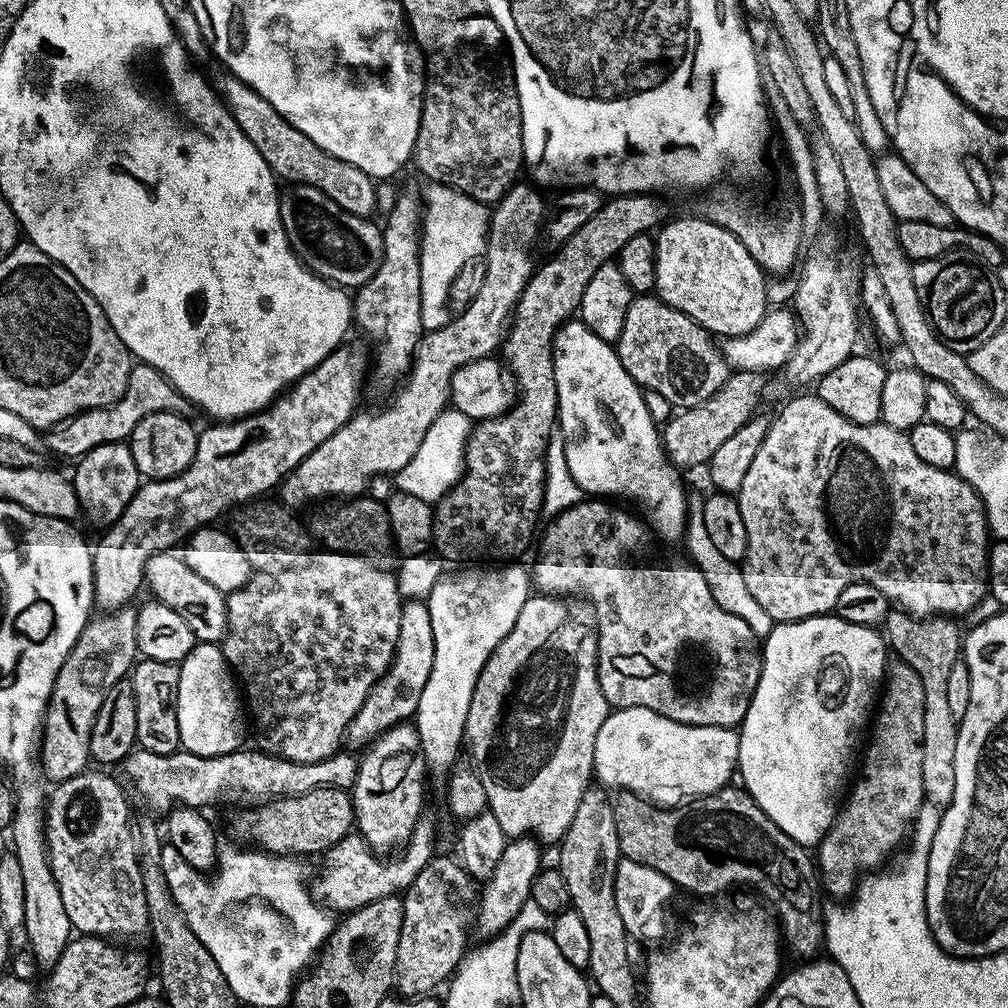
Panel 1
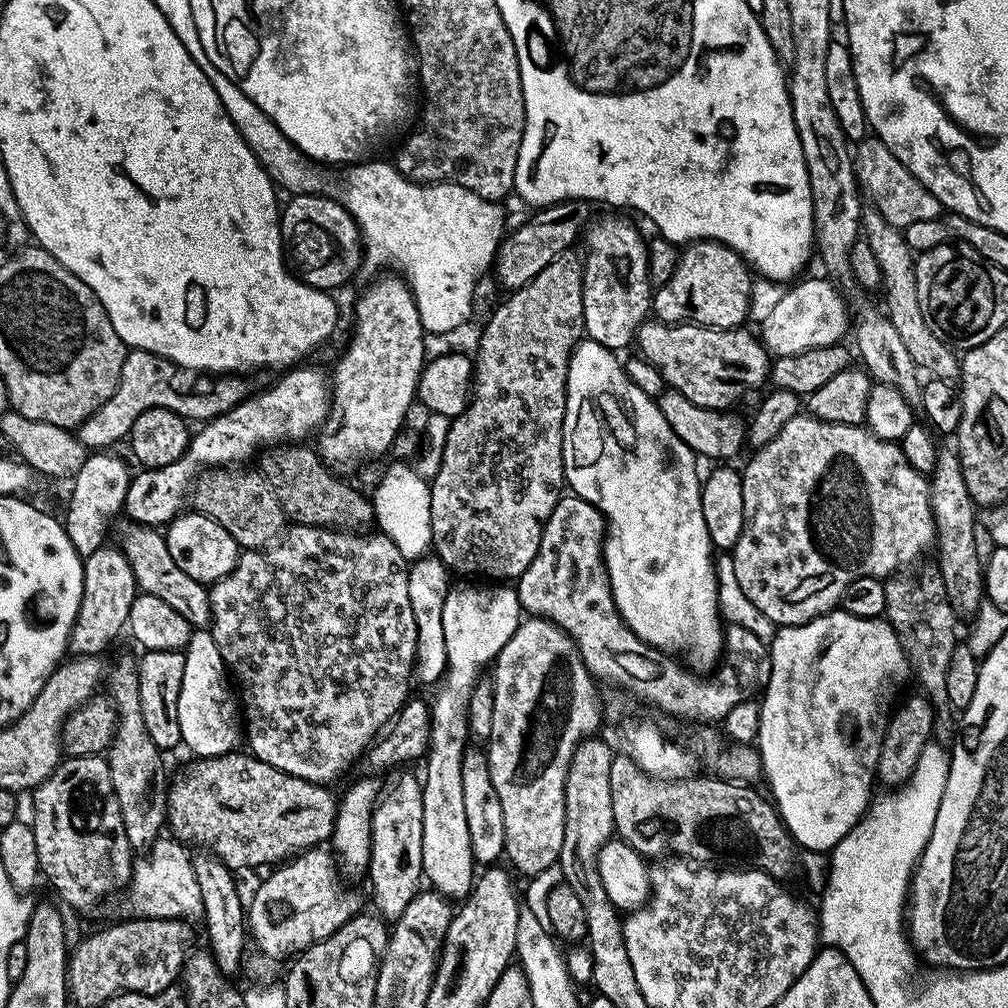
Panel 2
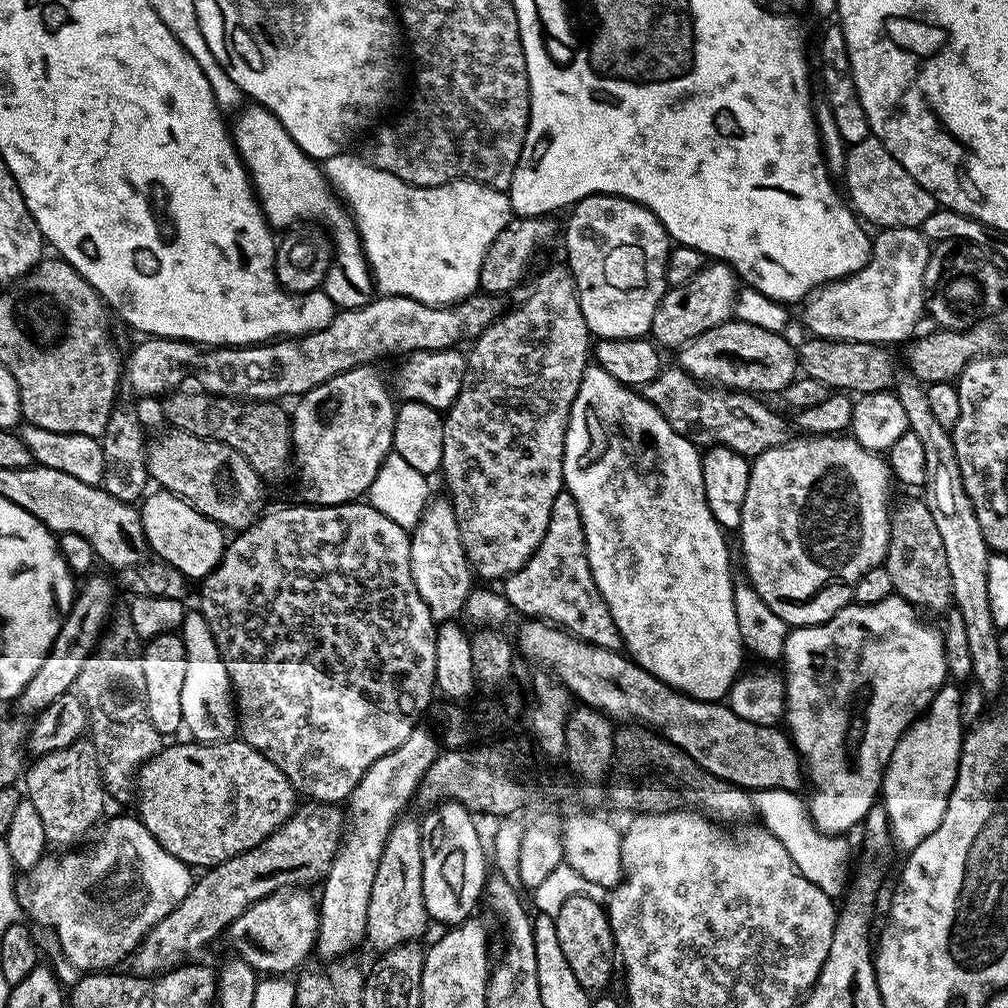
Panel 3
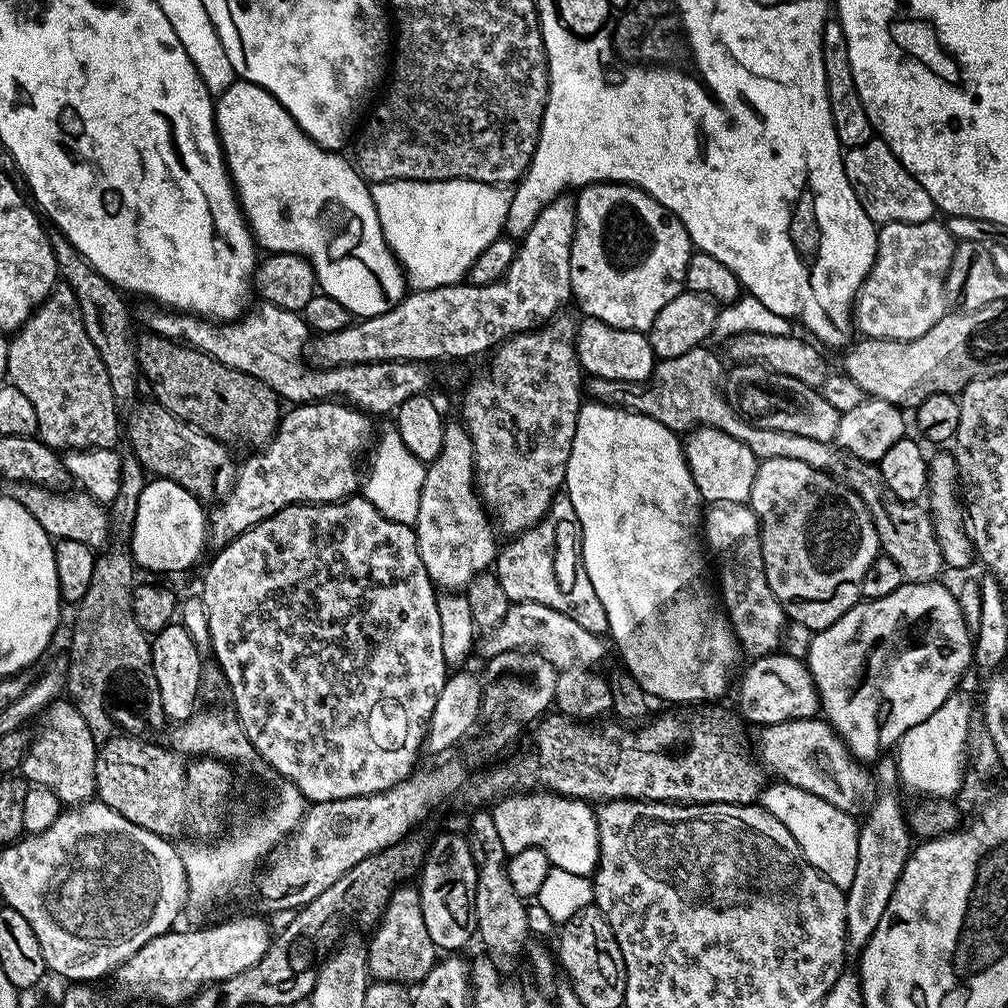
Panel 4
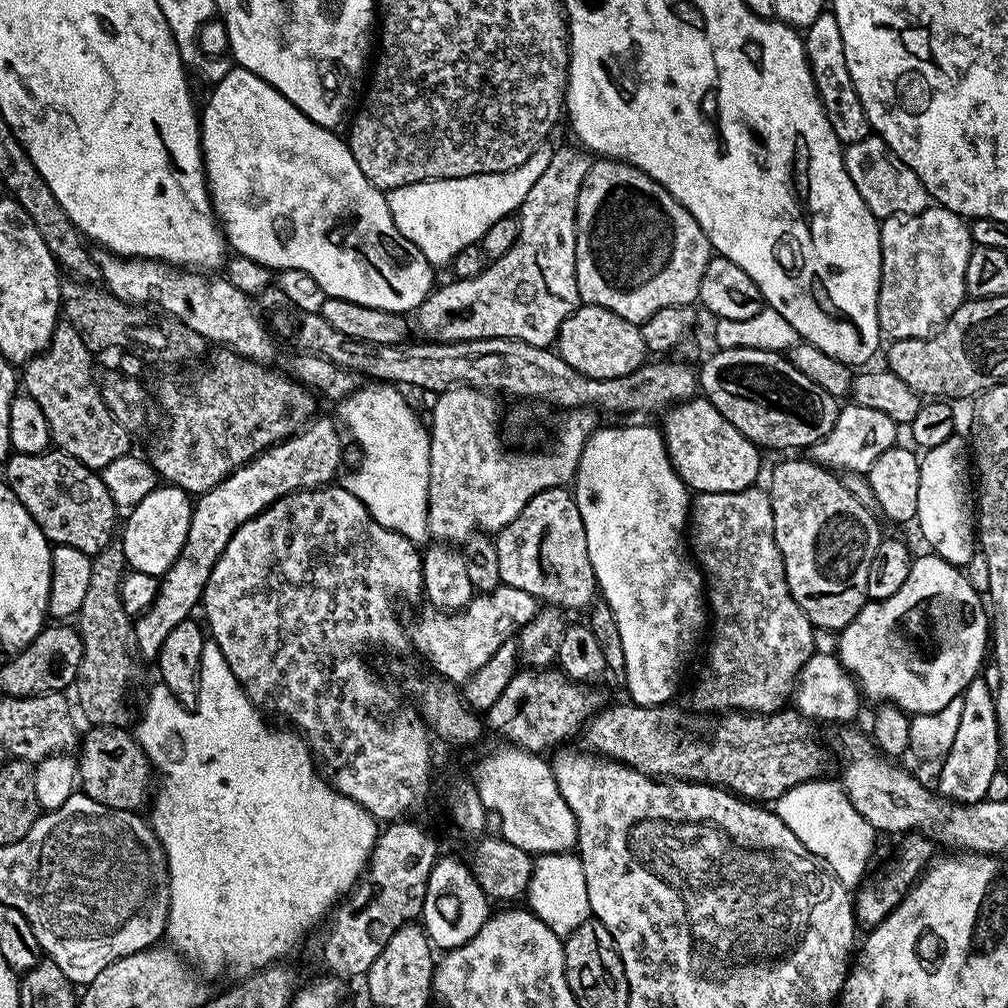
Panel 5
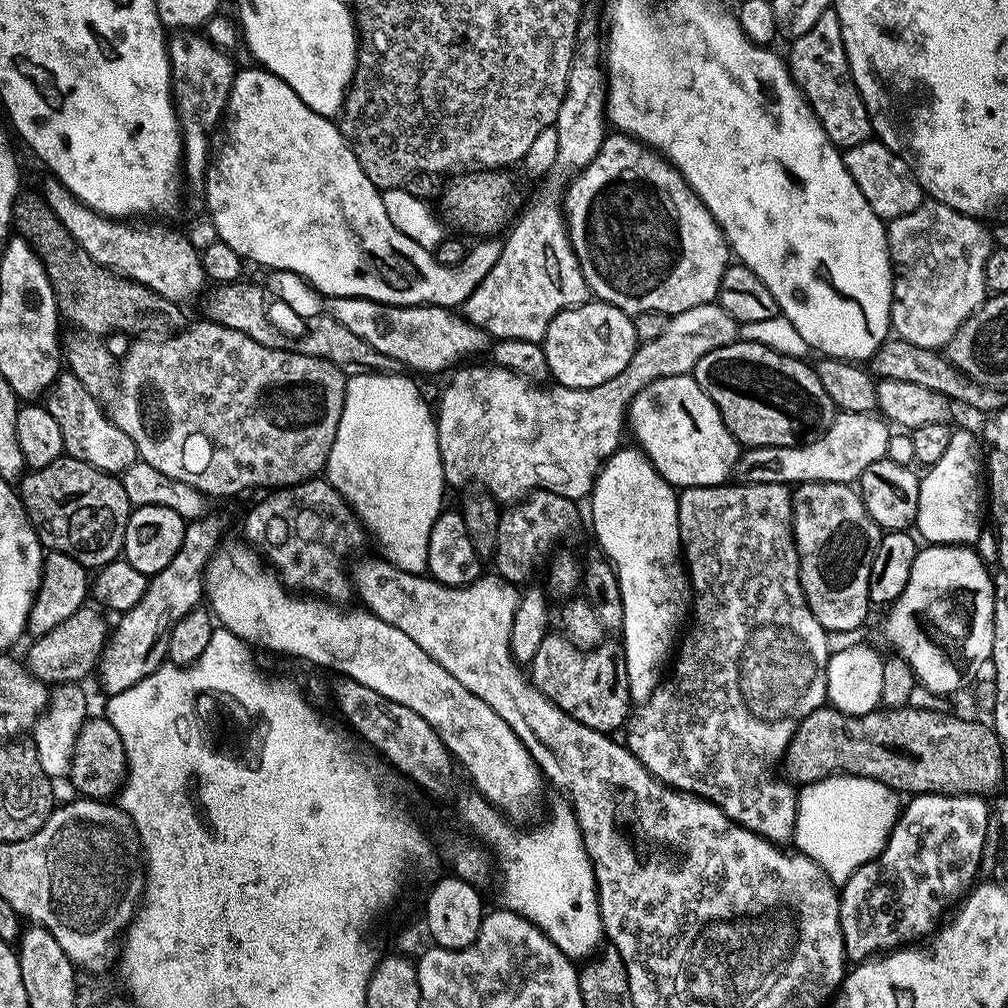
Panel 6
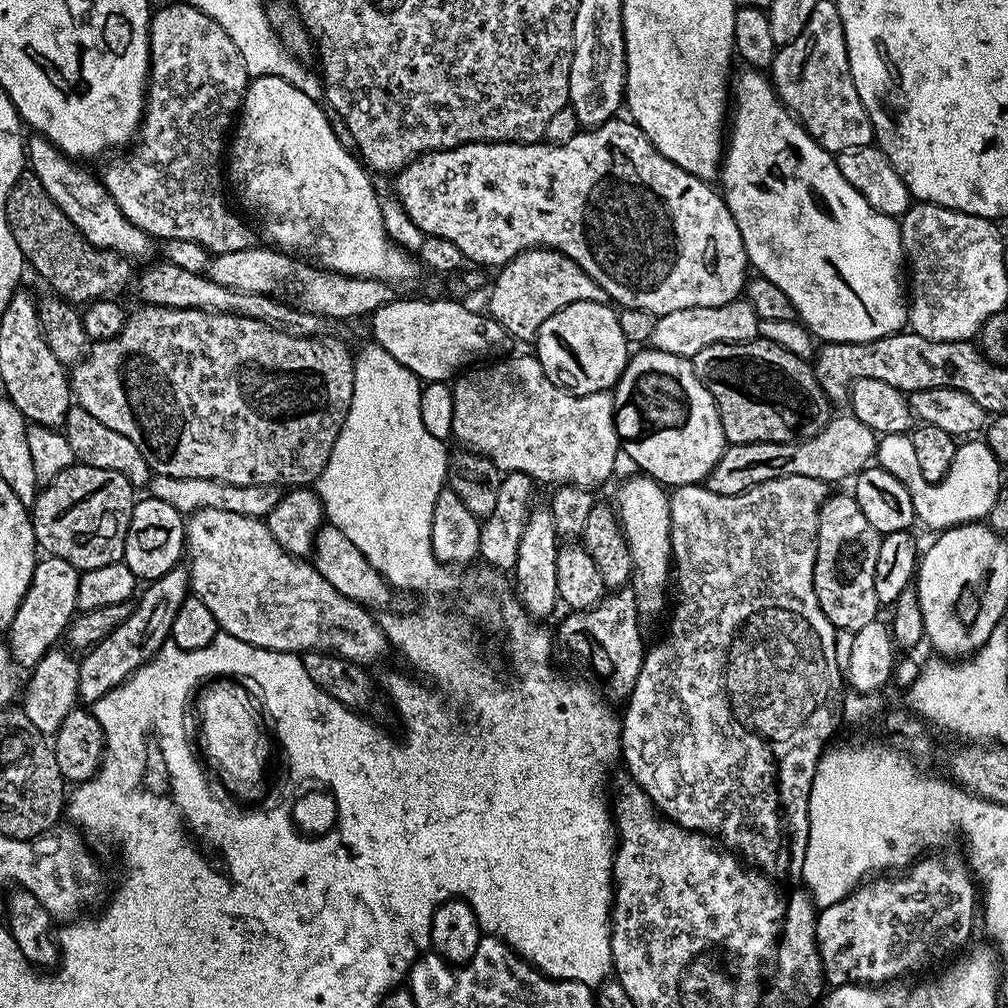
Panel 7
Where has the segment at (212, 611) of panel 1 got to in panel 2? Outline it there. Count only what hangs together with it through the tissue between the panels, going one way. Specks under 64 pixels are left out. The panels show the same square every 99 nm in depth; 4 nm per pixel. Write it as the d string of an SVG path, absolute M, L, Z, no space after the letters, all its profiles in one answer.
M125 523L120 528L118 547L130 562L130 570L136 579L137 589L154 598L162 598L162 602L174 606L174 610L178 610L178 614L182 614L182 618L186 618L186 622L191 624L193 629L207 629L212 618L208 588L200 581L190 578L190 574L186 574L178 566L178 562L170 558L168 542L163 531L149 524Z

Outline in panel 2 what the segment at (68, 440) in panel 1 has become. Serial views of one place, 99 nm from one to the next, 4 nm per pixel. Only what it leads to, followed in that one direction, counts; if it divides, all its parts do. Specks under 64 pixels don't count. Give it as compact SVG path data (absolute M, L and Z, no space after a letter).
M141 348L129 351L122 362L122 374L114 394L90 418L80 423L78 437L88 450L108 450L129 435L134 422L147 407L175 409L183 418L220 416L249 399L248 384L240 374L189 374L173 360Z

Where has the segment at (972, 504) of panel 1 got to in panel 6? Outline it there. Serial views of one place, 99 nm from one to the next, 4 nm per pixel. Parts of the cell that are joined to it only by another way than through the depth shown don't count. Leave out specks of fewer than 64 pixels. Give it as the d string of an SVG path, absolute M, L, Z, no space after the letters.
M801 484L792 492L792 537L796 540L796 553L800 559L800 585L814 618L818 618L818 622L823 626L825 632L846 631L865 627L866 622L864 622L864 619L868 616L868 608L870 609L868 598L870 566L874 562L874 554L880 545L881 535L882 529L880 525L875 524L870 518L863 498L852 484Z

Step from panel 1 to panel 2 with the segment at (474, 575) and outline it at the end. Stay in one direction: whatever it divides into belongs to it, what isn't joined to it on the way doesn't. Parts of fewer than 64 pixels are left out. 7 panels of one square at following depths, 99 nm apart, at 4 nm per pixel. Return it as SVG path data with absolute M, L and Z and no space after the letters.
M464 582L449 587L444 605L442 606L442 630L446 634L446 654L448 667L442 677L440 689L436 692L436 701L431 701L432 737L429 738L426 763L428 769L422 772L422 866L423 879L428 880L433 889L440 895L449 898L467 897L472 890L474 877L478 872L476 859L472 857L472 843L470 842L470 826L466 822L466 802L462 798L462 758L470 743L468 726L468 707L472 691L477 681L481 679L484 664L491 665L496 657L504 651L506 642L518 630L522 622L520 599L512 586L489 586L484 582Z

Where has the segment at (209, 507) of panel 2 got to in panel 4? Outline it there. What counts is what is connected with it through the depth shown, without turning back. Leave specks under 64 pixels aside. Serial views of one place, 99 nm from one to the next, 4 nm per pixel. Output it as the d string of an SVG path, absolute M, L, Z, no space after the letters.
M150 398L140 403L133 407L135 410L129 418L127 416L124 432L126 440L128 436L131 453L147 473L159 479L178 482L202 502L209 502L215 495L218 498L223 497L232 490L237 465L227 450L229 447L223 441L182 422L155 399Z

